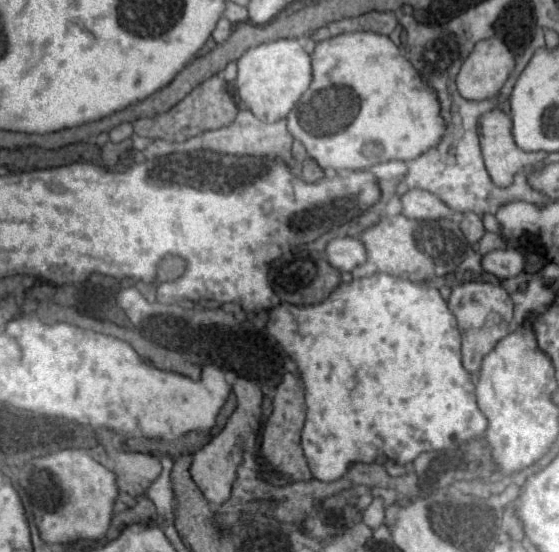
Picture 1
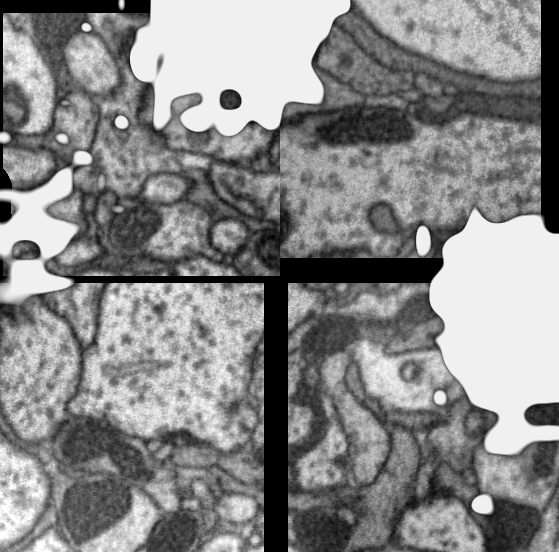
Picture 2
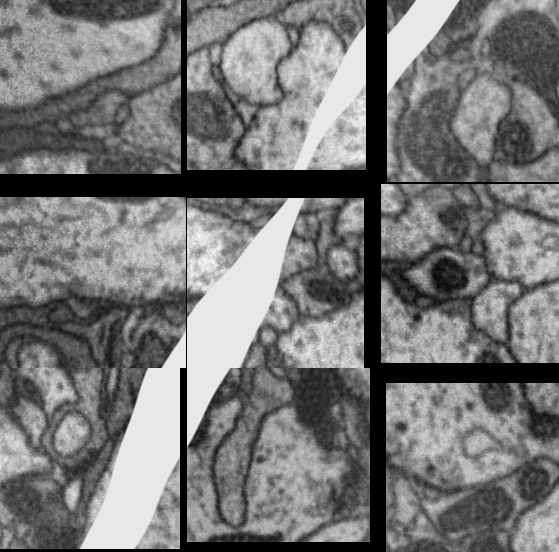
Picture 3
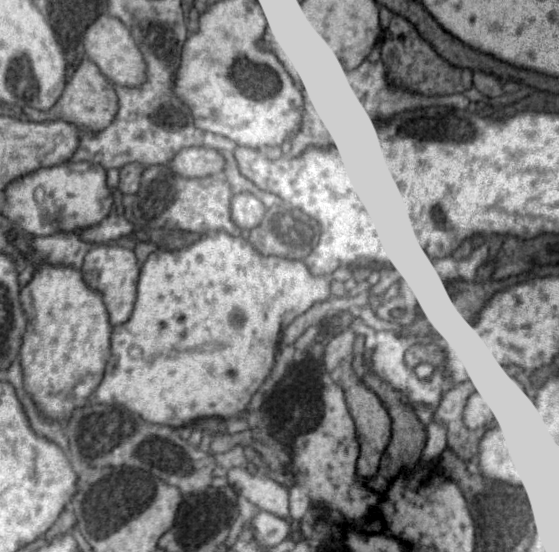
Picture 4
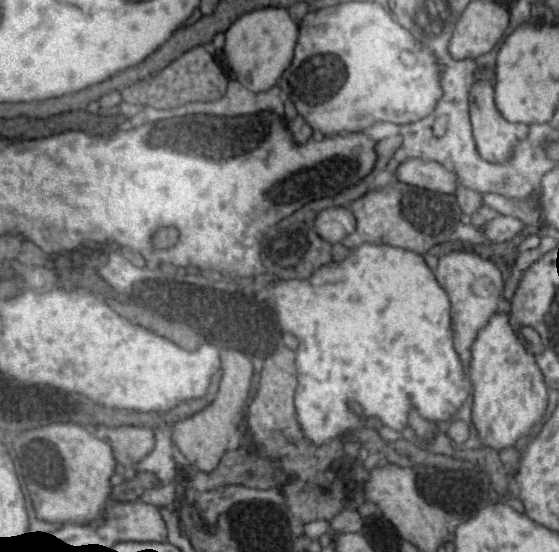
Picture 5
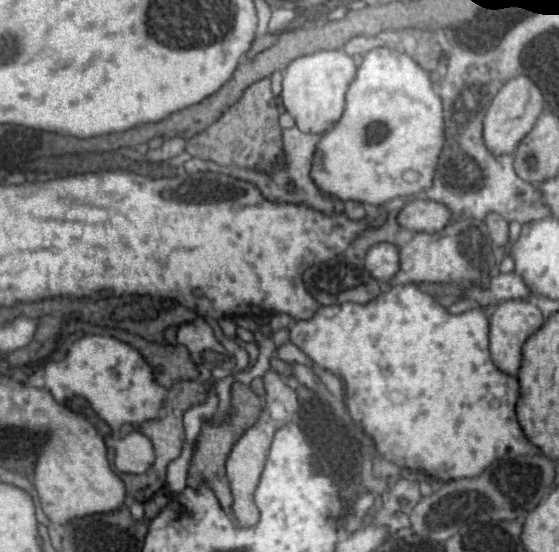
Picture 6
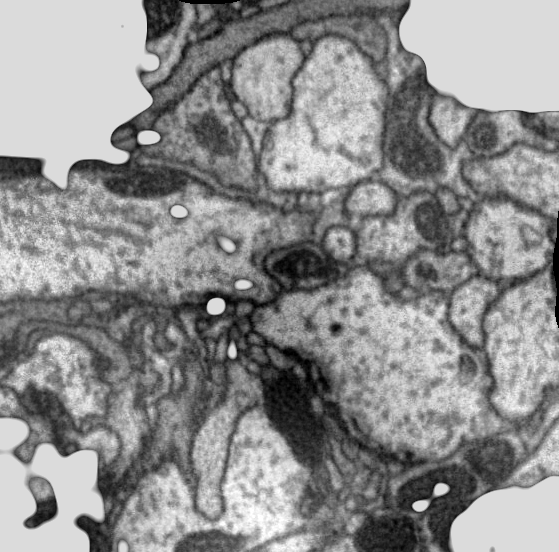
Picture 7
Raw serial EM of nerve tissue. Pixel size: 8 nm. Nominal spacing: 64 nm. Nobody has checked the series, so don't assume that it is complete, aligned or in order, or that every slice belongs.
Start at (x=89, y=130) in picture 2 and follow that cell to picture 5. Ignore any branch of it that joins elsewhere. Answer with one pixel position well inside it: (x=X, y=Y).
(x=494, y=137)

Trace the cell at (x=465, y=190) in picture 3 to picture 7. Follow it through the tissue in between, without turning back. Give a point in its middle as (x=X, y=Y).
(x=448, y=201)

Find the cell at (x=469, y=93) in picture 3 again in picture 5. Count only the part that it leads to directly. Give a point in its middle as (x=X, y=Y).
(x=482, y=24)

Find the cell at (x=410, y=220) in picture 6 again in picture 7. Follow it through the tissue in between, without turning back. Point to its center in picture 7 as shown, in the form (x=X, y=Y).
(x=368, y=198)

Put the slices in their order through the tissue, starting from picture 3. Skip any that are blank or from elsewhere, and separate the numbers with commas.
3, 7, 6, 4, 2, 1, 5

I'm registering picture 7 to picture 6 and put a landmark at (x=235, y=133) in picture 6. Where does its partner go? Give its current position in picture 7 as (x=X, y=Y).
(x=188, y=123)

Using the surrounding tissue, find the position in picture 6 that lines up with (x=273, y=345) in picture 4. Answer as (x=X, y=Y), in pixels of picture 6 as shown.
(x=349, y=395)

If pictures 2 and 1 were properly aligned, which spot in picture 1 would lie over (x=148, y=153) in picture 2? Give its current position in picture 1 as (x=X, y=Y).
(x=423, y=167)

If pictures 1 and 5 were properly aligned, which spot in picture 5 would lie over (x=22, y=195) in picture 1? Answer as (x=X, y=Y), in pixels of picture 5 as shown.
(x=9, y=165)

